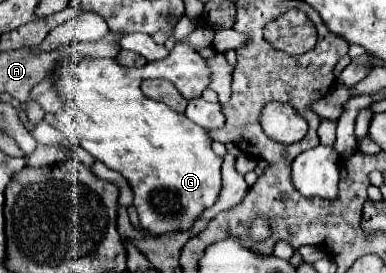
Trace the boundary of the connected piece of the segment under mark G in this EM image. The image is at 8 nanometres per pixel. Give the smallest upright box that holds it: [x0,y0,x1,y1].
[52,27,222,235]

